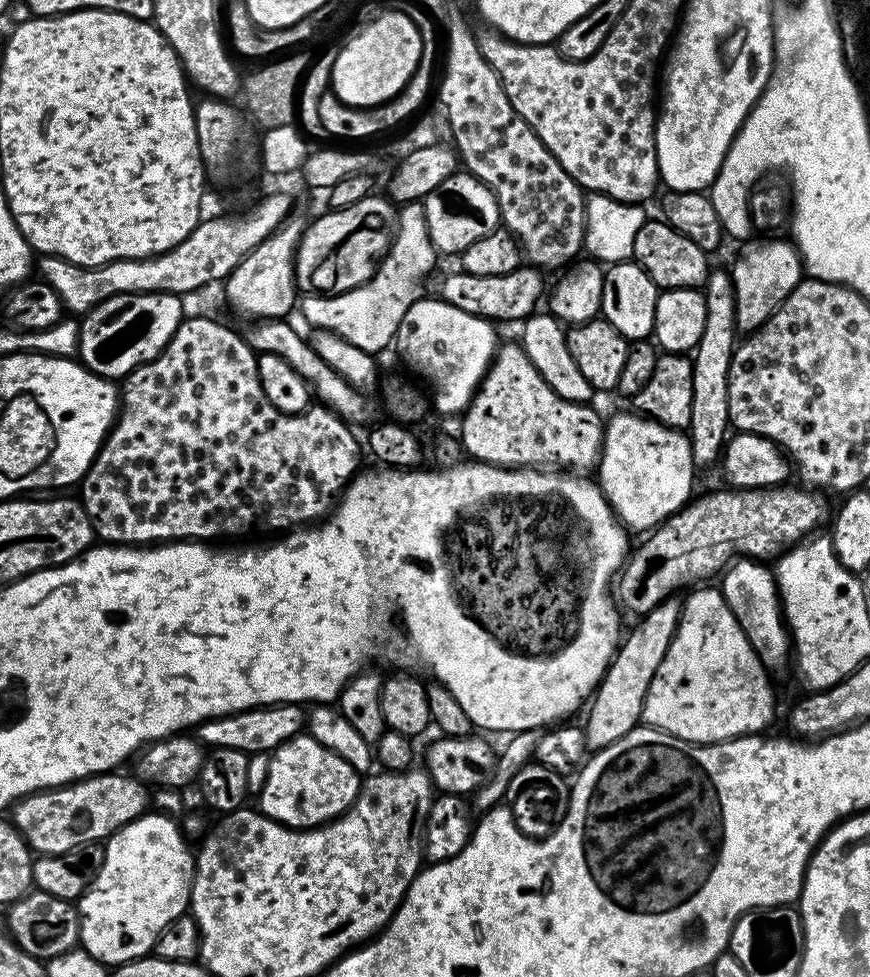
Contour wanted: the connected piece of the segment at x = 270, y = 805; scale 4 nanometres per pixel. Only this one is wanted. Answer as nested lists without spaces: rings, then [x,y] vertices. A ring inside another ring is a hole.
[[[301,734],[272,749],[265,786],[258,795],[258,808],[286,828],[311,830],[344,815],[356,803],[361,783],[361,773],[356,772],[346,758],[338,758],[338,754],[326,750],[322,742]]]

